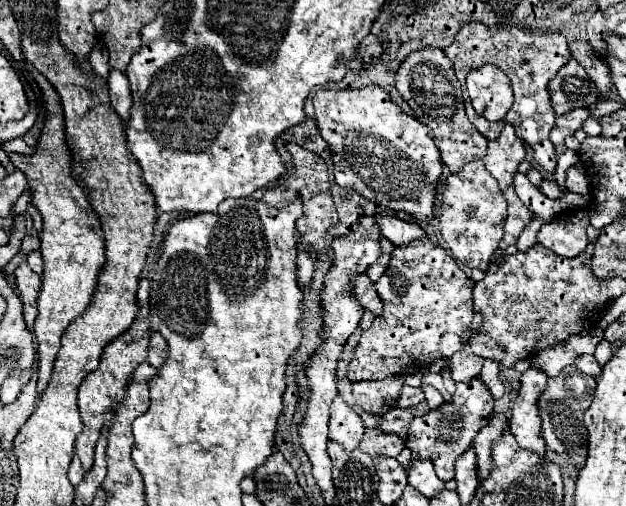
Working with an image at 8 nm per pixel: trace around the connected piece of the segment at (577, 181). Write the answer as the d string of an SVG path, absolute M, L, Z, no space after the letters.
M575 166L568 169L565 184L569 192L579 194L588 194L590 192L589 177Z

